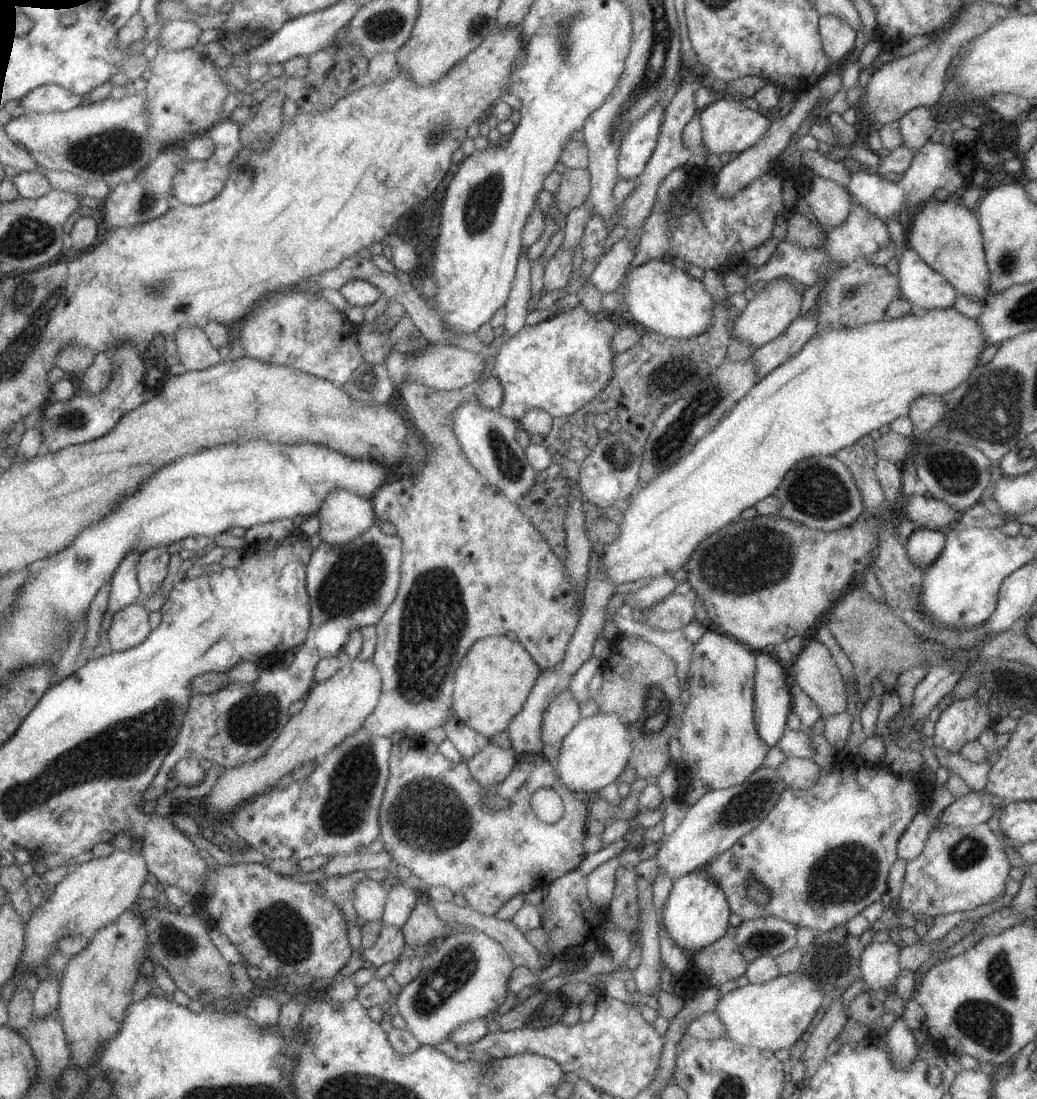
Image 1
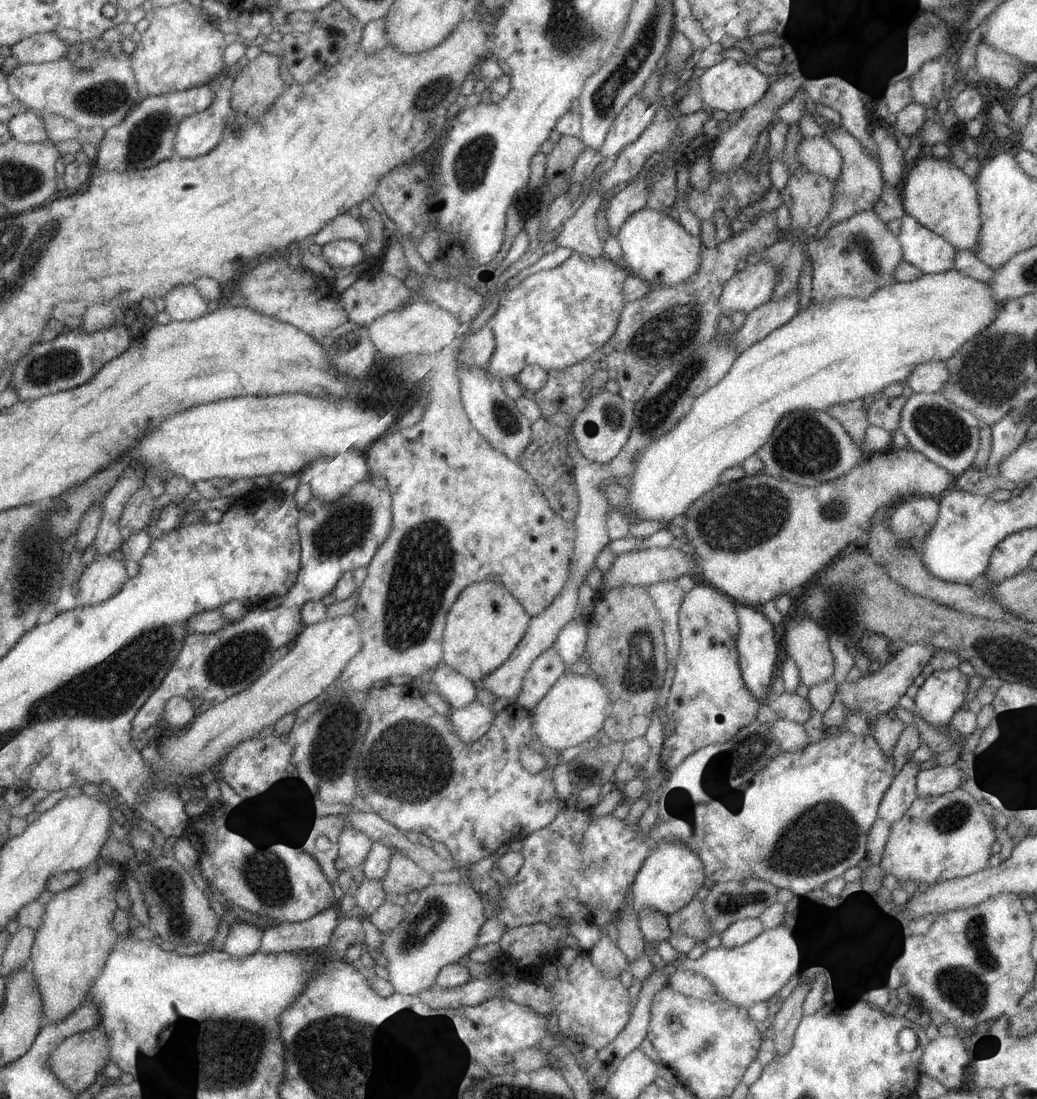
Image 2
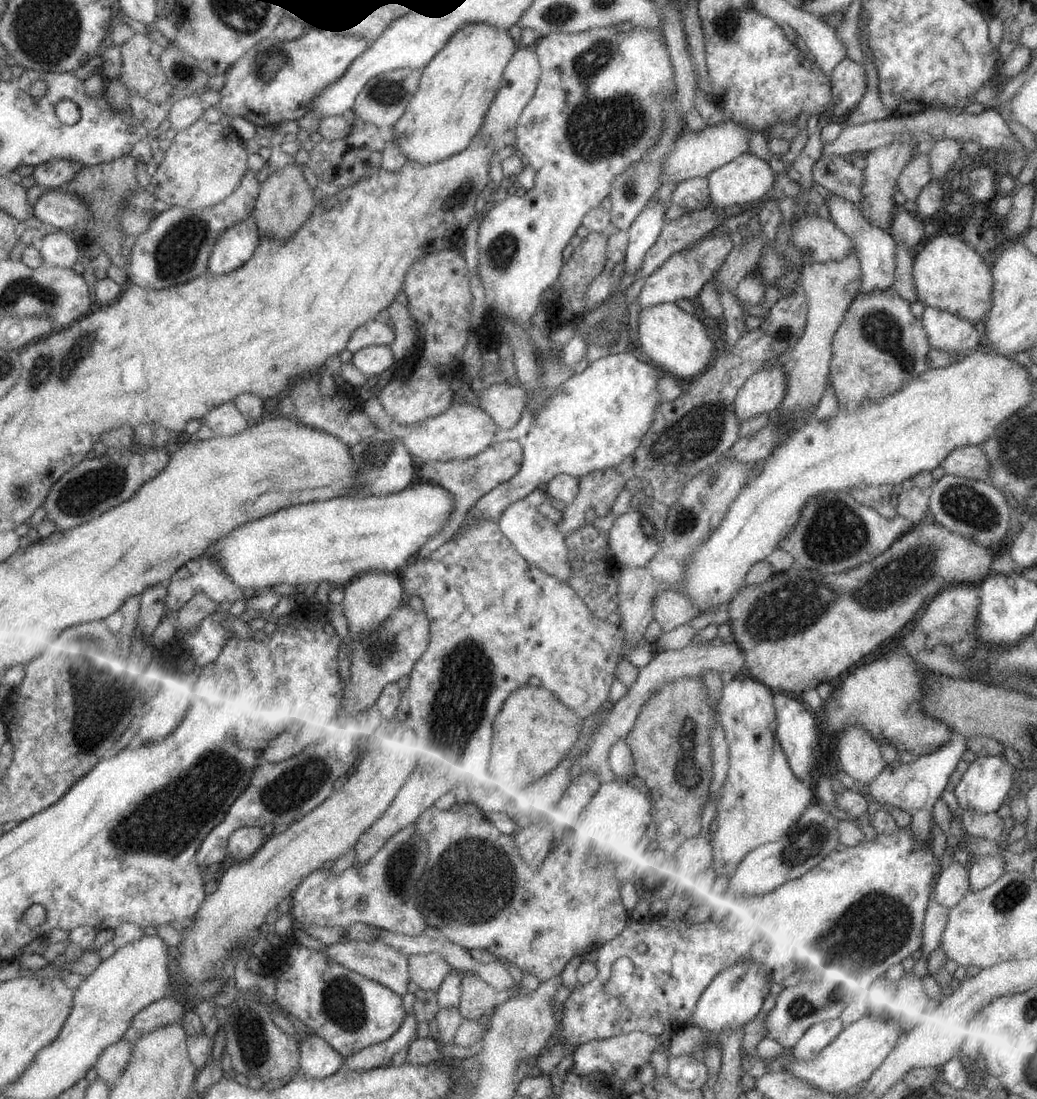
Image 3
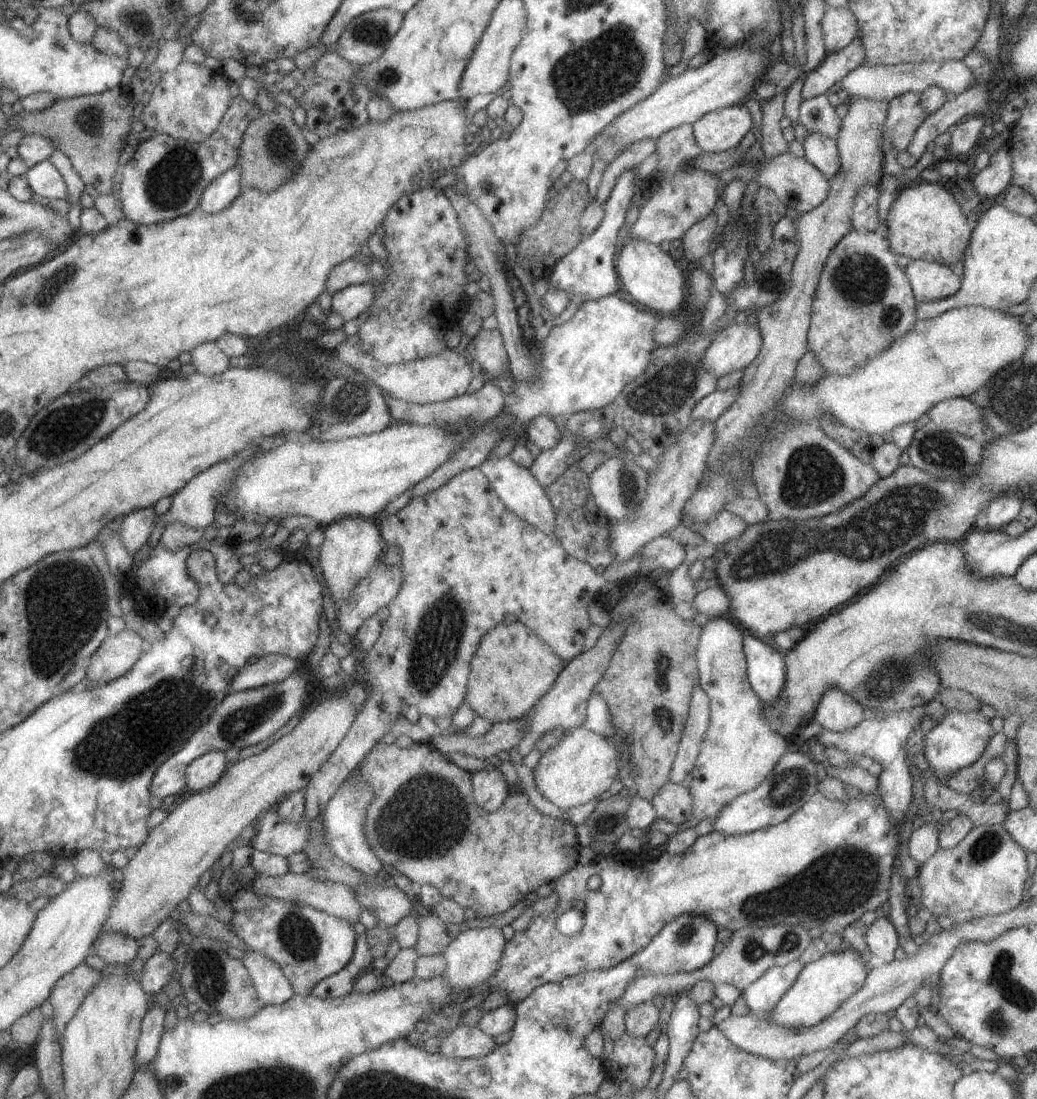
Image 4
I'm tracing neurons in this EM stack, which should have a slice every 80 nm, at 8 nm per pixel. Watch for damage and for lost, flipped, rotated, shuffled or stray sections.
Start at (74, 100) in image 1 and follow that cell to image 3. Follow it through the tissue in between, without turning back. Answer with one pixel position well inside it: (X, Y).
(55, 175)

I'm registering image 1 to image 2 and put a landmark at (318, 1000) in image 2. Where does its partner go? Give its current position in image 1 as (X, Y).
(346, 1056)

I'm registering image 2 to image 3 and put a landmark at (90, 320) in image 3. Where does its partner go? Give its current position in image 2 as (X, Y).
(60, 200)

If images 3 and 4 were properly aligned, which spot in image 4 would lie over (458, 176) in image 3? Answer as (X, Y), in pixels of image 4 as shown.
(443, 117)

